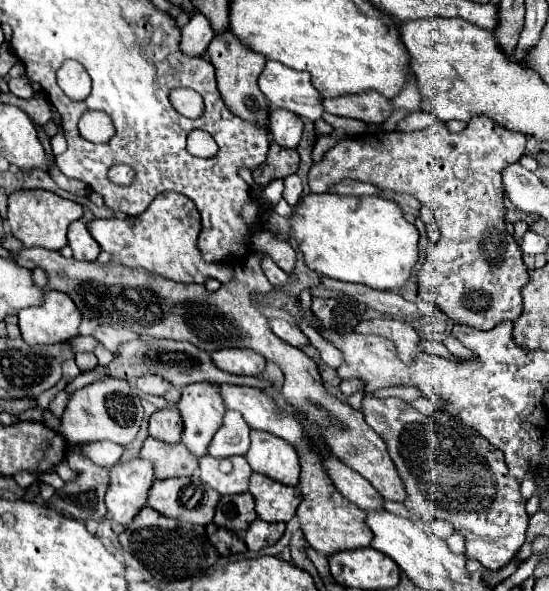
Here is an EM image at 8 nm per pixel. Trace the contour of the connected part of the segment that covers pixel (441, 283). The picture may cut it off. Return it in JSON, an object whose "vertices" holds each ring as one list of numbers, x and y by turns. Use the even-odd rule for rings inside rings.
{"vertices":[[487,115,473,117,465,131,449,133,443,121,437,121,421,131,393,131,393,133,367,133,361,137,341,139,335,147,331,147,323,161,313,165,309,171,309,187,313,193,327,193,331,185,341,183,345,179,371,183,381,189,411,193,423,205,431,207,435,223,441,229,441,239,431,245,427,261,419,273,419,289,421,297,429,303,437,303,443,315,451,319,455,325,469,325,475,329,493,329,501,325,501,321,515,321,521,315,521,287,529,281,529,273,523,265,523,253,515,243,513,235,505,229,505,205,503,205,503,183,501,171,517,163,525,149,525,135,517,131,509,131,503,125,497,125]]}

